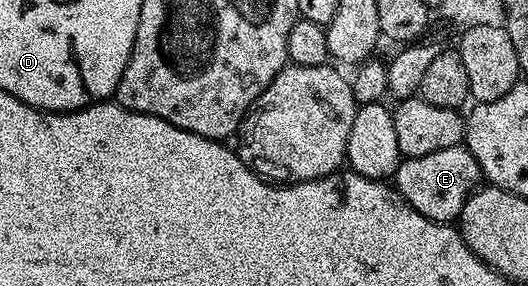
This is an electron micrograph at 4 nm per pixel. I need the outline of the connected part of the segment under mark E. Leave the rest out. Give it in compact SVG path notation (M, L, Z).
M459 144L446 146L446 150L434 150L434 154L401 159L396 168L394 187L426 219L452 222L459 217L469 196L477 191L481 180L480 166L474 154L464 144Z

